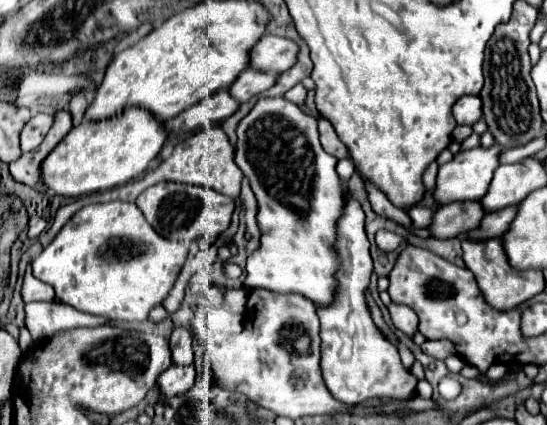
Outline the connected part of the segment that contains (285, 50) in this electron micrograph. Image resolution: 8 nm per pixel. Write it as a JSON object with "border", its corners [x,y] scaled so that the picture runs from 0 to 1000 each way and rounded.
{"border":[[[483,82],[472,106],[457,120],[457,158],[490,167],[490,172],[519,172],[537,158],[545,134],[545,106],[534,92]]]}

